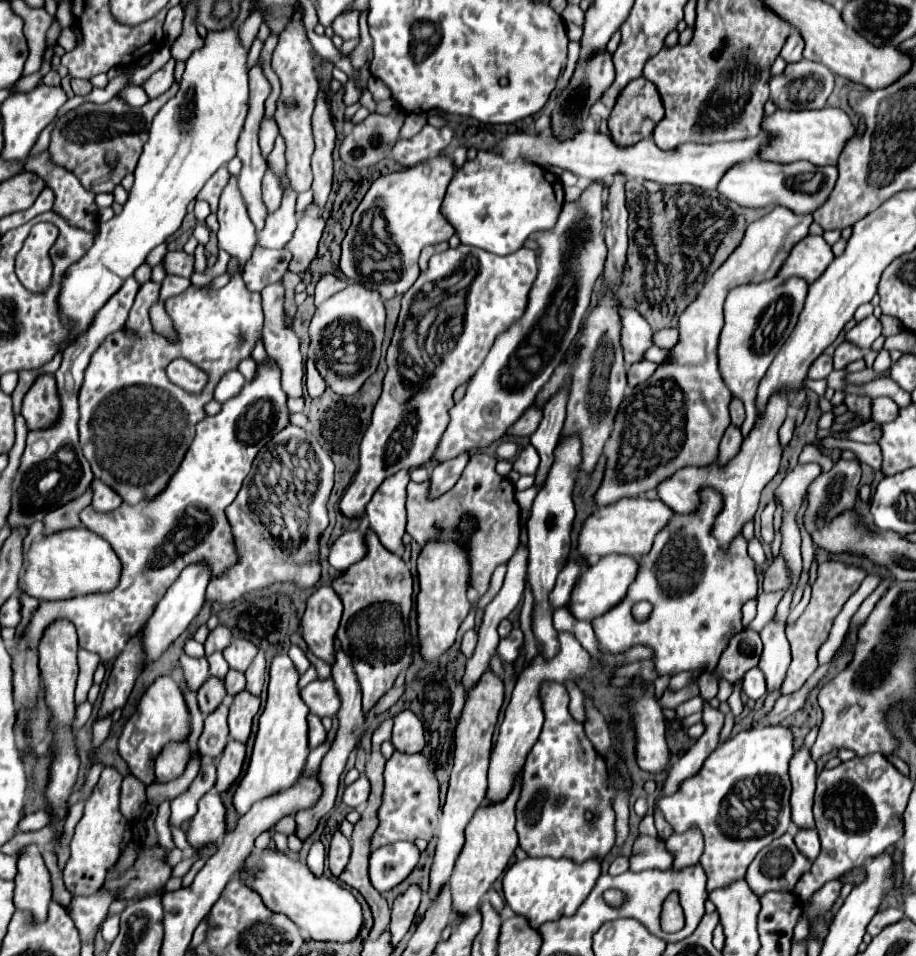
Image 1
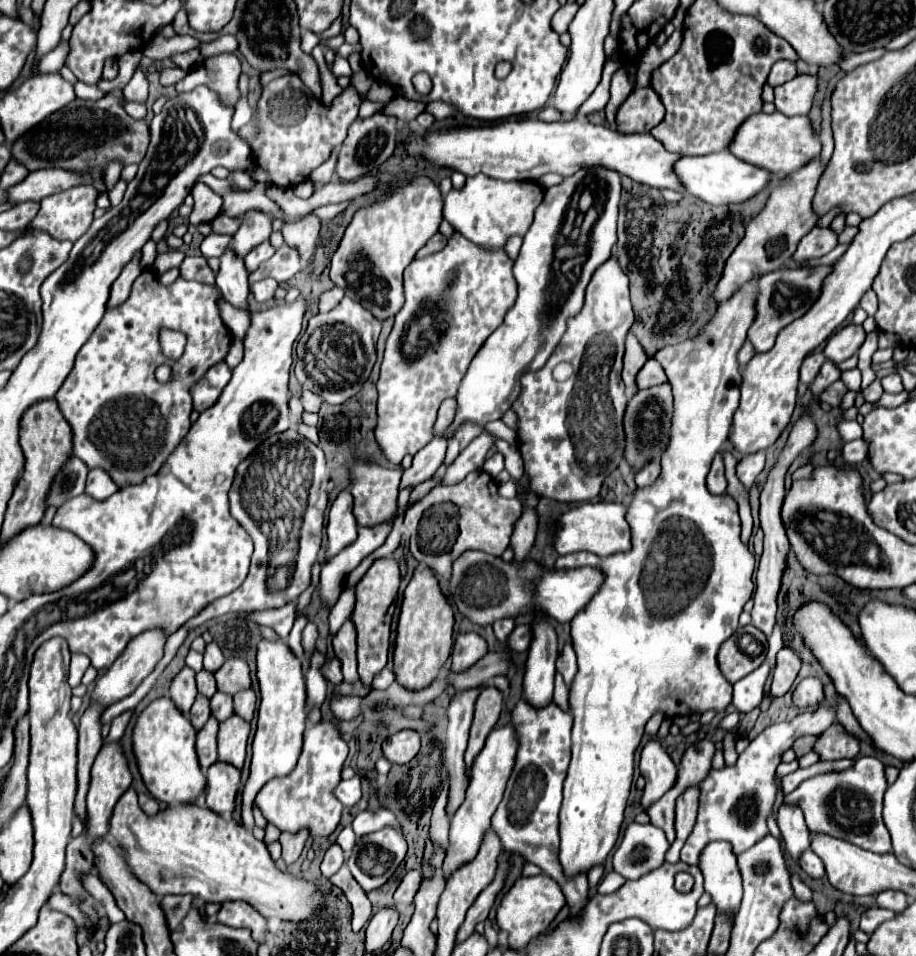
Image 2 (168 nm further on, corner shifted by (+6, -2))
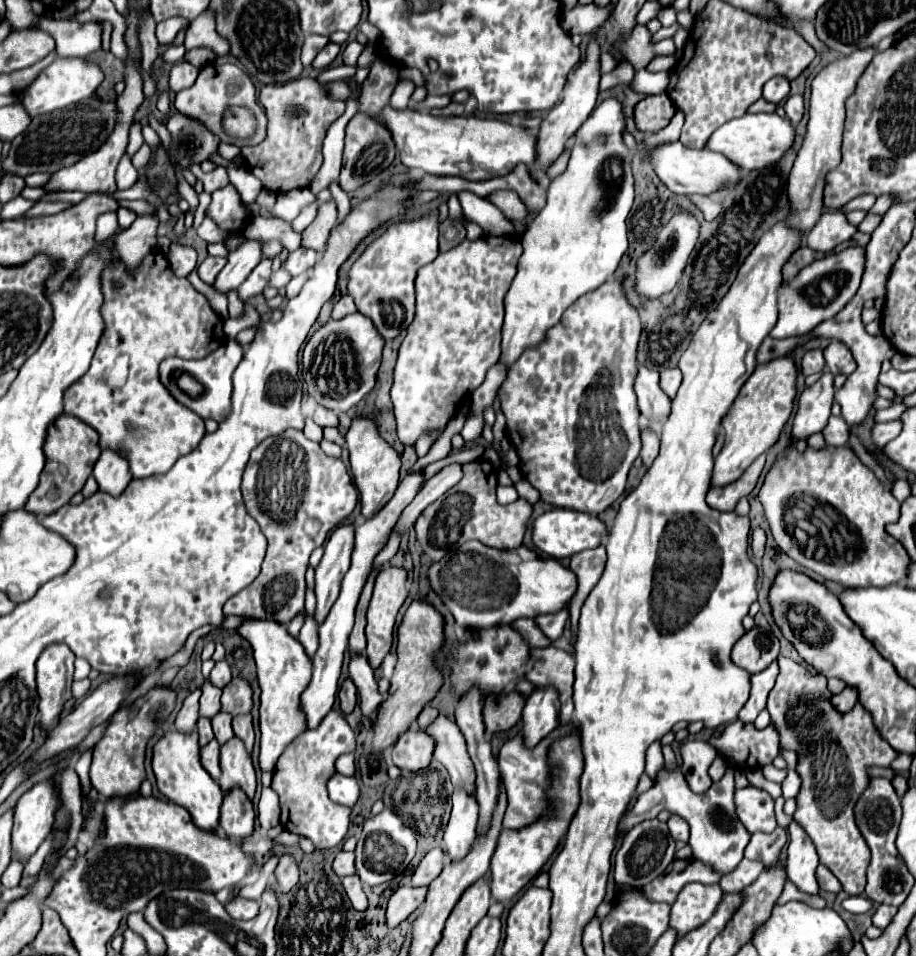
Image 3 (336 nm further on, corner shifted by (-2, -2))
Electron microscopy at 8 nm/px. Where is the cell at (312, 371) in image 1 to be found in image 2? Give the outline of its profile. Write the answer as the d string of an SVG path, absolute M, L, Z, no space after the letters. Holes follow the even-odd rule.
M303 390L301 402L303 402L303 408L305 408L307 412L319 412L319 406L321 406L321 398L319 398L317 394L313 394L311 390Z

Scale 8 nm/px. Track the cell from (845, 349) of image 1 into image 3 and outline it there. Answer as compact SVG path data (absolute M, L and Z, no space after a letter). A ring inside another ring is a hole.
M825 372L813 386L805 388L797 402L793 436L809 438L811 434L821 432L827 426L827 418L831 416L833 394L835 390L831 372Z

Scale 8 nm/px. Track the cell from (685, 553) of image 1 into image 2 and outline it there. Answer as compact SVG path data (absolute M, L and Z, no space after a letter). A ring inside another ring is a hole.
M757 278L747 282L745 286L741 286L727 302L723 302L715 314L711 316L711 320L707 322L707 326L701 330L701 334L695 340L685 340L681 344L675 346L665 346L661 348L653 358L663 366L667 378L671 384L675 384L673 388L673 398L675 398L675 410L673 410L673 428L671 428L671 442L667 446L667 450L661 456L661 478L649 486L649 488L639 488L633 494L633 500L629 502L629 510L627 510L627 522L631 526L633 532L633 548L629 552L623 554L613 554L609 558L605 558L601 562L601 570L605 572L605 582L601 586L601 590L595 594L595 598L589 602L589 606L585 610L581 610L573 620L571 620L571 638L573 638L573 648L577 654L577 664L579 664L579 672L573 680L571 692L569 692L569 704L571 704L571 714L575 718L573 724L573 760L569 764L569 772L567 772L567 780L565 780L565 790L563 790L563 806L561 806L561 852L559 852L559 860L563 864L563 870L573 876L577 872L587 872L591 866L605 862L607 854L611 852L611 848L617 842L619 836L619 828L623 822L623 810L627 806L627 798L631 792L631 784L633 784L633 754L641 742L643 736L643 728L647 724L647 720L655 714L655 712L663 712L669 718L681 716L681 714L695 714L695 712L707 712L707 710L717 710L723 712L725 706L731 702L731 684L725 680L725 676L721 674L719 666L717 666L717 652L719 646L739 628L739 616L743 612L745 602L753 596L753 568L755 568L755 558L749 552L749 548L741 542L739 534L741 534L741 520L739 520L739 506L735 502L735 498L725 492L721 496L709 494L705 478L709 474L711 468L711 460L713 456L721 450L723 442L729 436L729 426L731 426L731 418L737 410L737 402L739 402L739 392L741 392L741 372L739 372L739 364L737 364L737 350L741 348L741 344L747 338L747 330L755 318L755 298L757 298Z

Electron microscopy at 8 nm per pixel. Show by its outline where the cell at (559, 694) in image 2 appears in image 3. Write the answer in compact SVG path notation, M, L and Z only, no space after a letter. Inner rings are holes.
M549 646L531 650L531 658L535 660L535 668L527 674L527 680L535 686L553 686L559 692L561 726L569 724L573 716L573 654Z

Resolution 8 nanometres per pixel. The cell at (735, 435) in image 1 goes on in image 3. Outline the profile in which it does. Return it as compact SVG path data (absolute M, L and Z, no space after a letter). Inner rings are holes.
M766 455L759 456L743 473L743 476L723 488L713 488L707 492L707 504L713 508L713 510L719 510L719 512L733 512L733 508L737 506L739 498L747 496L755 484L757 484L757 478L760 477L763 467L766 462Z

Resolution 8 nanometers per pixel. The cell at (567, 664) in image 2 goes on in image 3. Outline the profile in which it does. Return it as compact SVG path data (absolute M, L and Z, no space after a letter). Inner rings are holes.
M605 546L583 550L575 556L571 556L569 568L577 576L577 591L569 605L571 615L569 621L571 622L573 636L577 634L577 620L579 620L581 607L589 592L593 590L593 586L599 582L603 570L605 570L605 558L607 558Z

